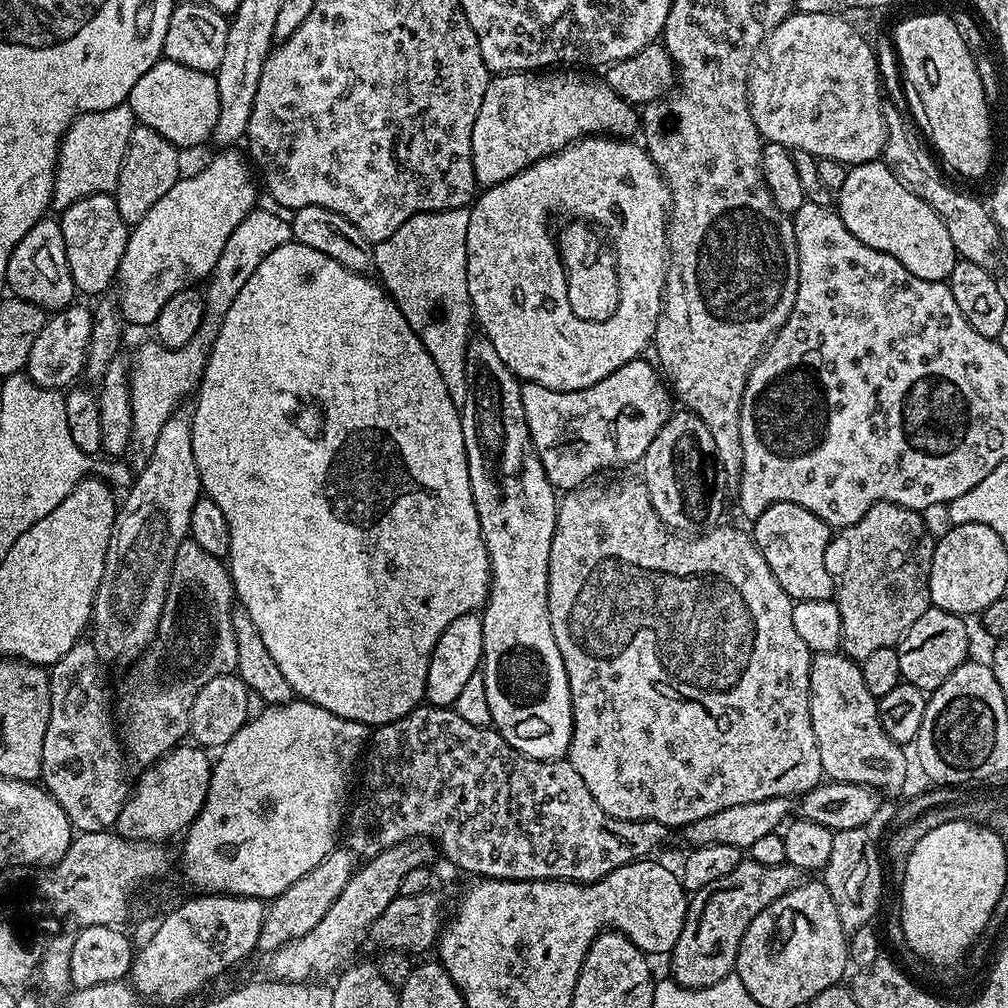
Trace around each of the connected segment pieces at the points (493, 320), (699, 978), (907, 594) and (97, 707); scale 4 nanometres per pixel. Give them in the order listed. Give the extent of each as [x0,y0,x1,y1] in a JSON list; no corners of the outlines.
[[466,136,672,390],[670,858,797,988],[834,502,934,661],[40,642,130,833]]

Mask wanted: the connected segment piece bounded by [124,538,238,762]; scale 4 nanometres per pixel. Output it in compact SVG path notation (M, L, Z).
M191 538L183 540L172 563L166 602L162 606L156 637L150 645L152 664L146 665L144 672L138 673L124 692L124 704L128 707L128 748L138 759L155 762L165 752L177 747L183 741L180 739L189 735L190 710L194 706L194 698L198 698L198 690L202 690L210 678L235 673L238 642L232 625L233 607L232 574L227 563L214 554L208 554Z

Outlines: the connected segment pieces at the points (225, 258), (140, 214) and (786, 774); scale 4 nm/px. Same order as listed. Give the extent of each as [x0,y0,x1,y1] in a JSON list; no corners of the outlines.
[[128,206,292,454],[114,126,182,226],[548,482,824,830]]

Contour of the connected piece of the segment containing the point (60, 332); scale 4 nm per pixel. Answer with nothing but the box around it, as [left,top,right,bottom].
[26,302,91,389]

